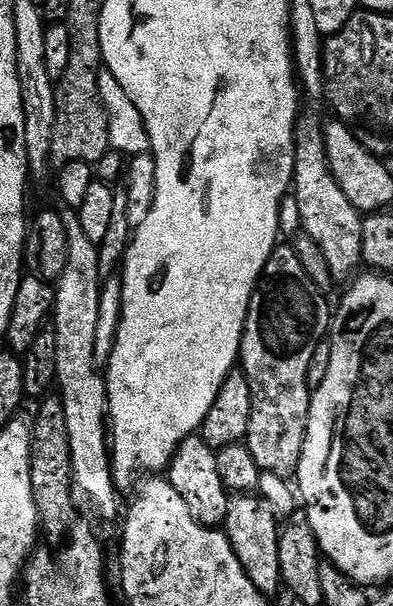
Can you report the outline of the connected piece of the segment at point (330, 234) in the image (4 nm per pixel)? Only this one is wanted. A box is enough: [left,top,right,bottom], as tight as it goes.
[292,110,363,284]

